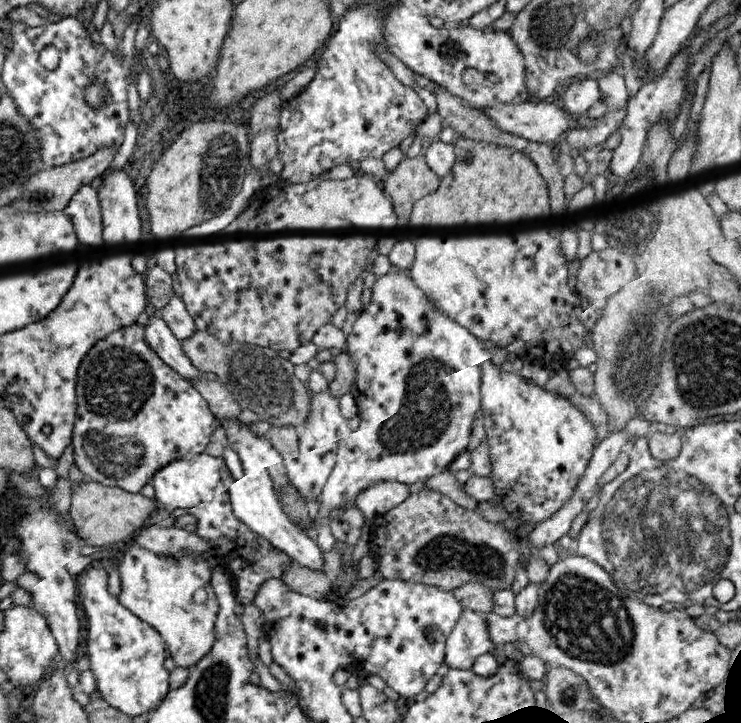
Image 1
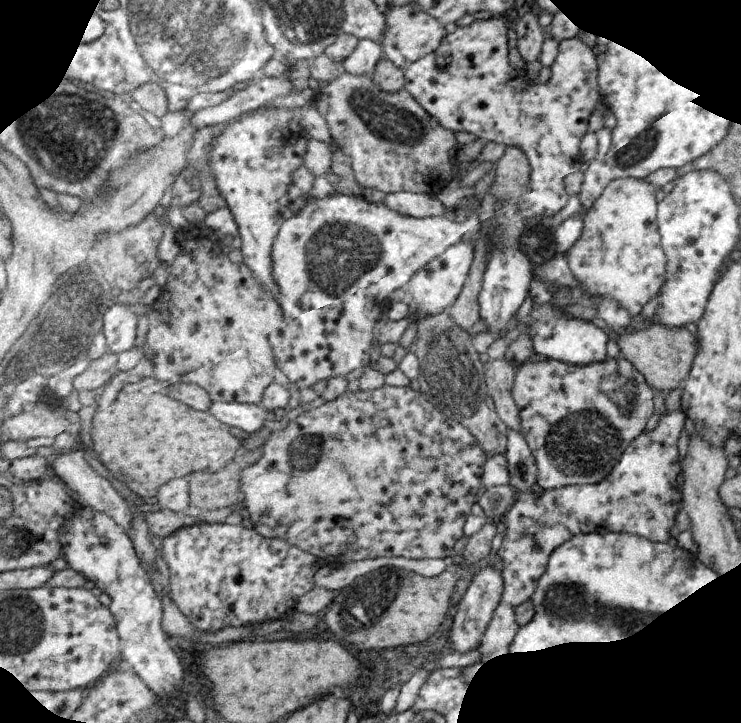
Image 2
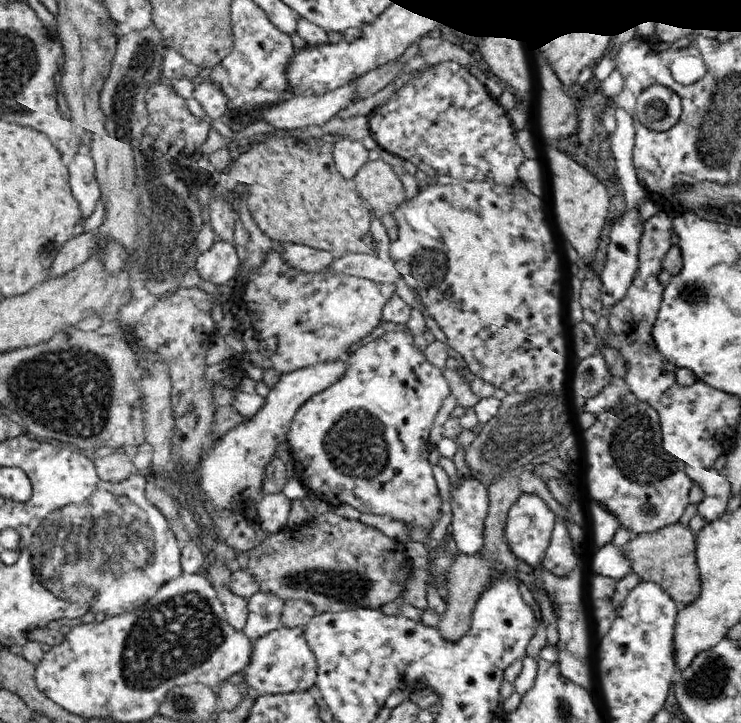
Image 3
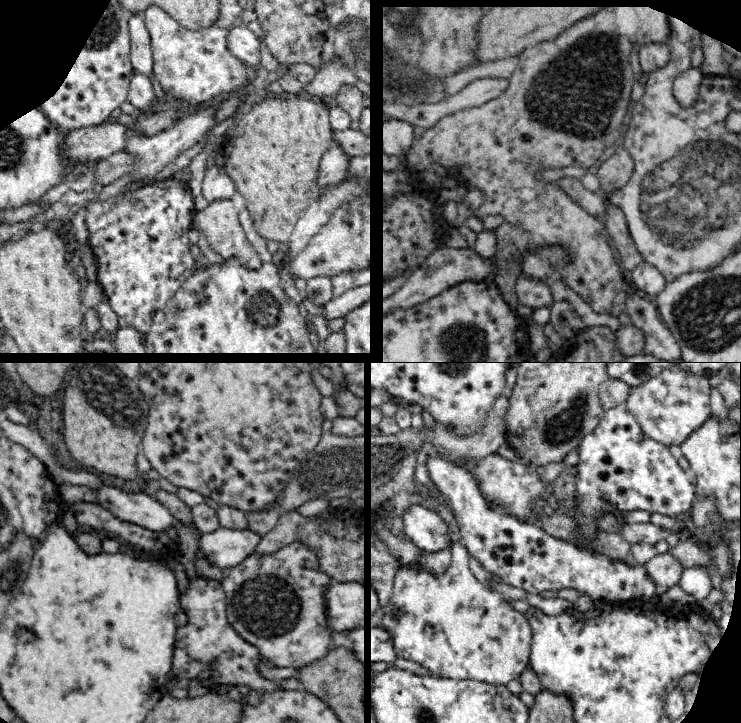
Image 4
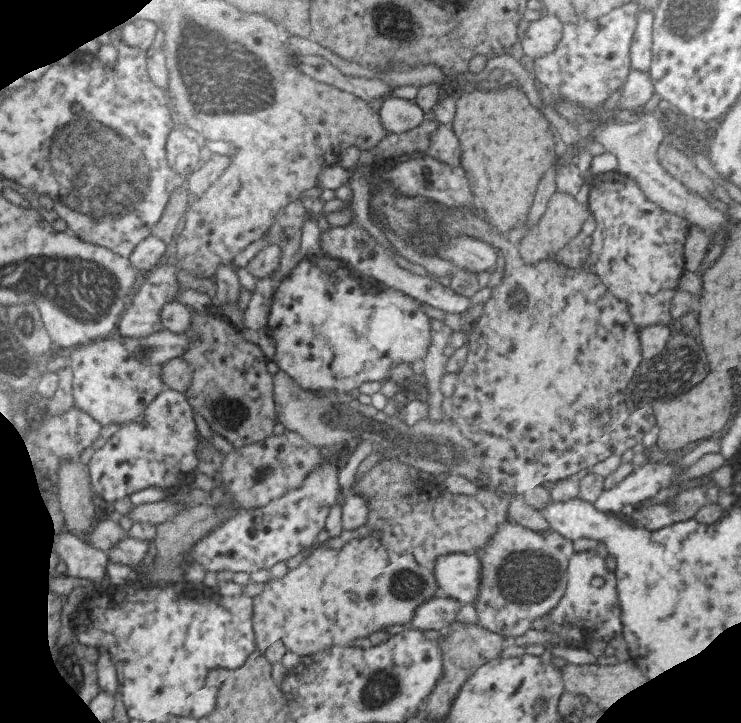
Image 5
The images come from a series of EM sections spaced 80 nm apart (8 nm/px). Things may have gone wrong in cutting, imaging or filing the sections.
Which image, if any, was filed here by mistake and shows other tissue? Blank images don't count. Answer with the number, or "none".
none

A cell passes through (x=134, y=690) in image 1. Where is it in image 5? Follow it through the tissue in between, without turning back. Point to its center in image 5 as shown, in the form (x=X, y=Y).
(x=328, y=691)

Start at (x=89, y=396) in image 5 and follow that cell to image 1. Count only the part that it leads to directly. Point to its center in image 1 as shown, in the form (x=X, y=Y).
(x=467, y=640)

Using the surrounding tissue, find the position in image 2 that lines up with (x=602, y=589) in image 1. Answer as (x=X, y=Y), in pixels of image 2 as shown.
(x=276, y=10)

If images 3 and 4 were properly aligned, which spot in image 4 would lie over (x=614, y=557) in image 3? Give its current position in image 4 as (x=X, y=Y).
(x=375, y=643)

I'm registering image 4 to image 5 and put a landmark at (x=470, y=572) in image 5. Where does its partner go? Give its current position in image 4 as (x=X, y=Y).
(x=326, y=602)

